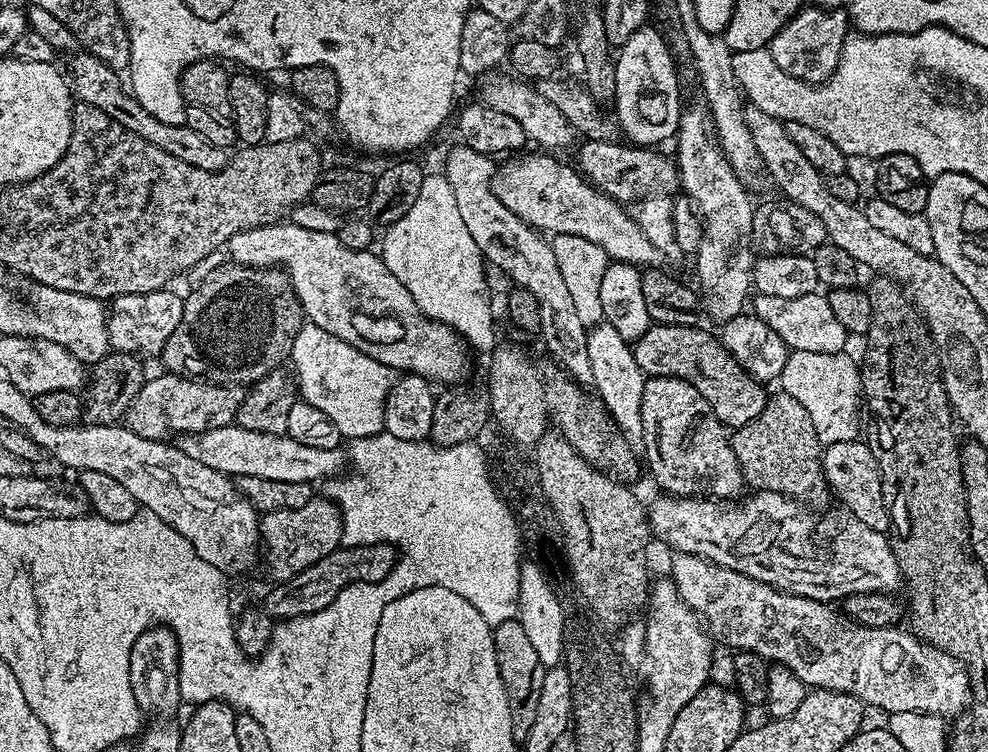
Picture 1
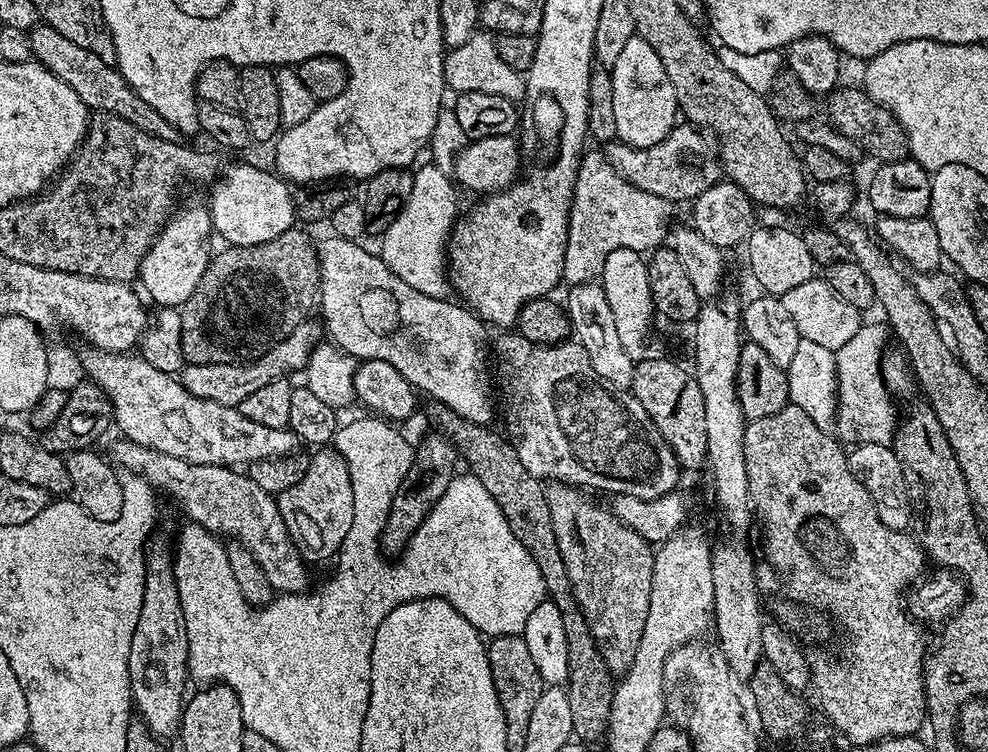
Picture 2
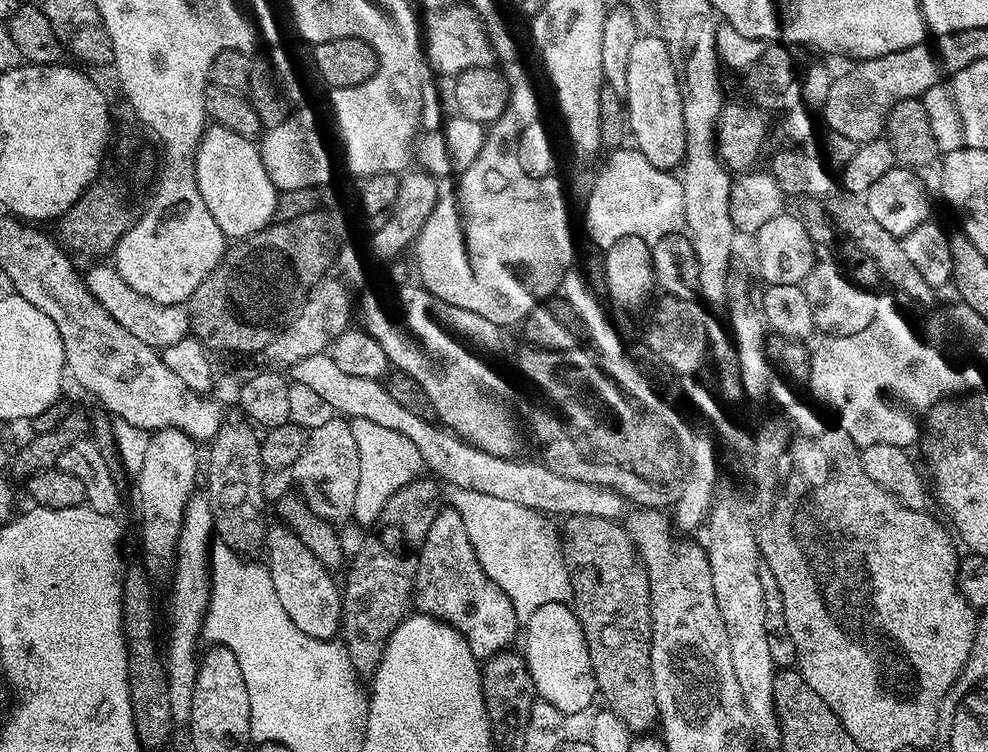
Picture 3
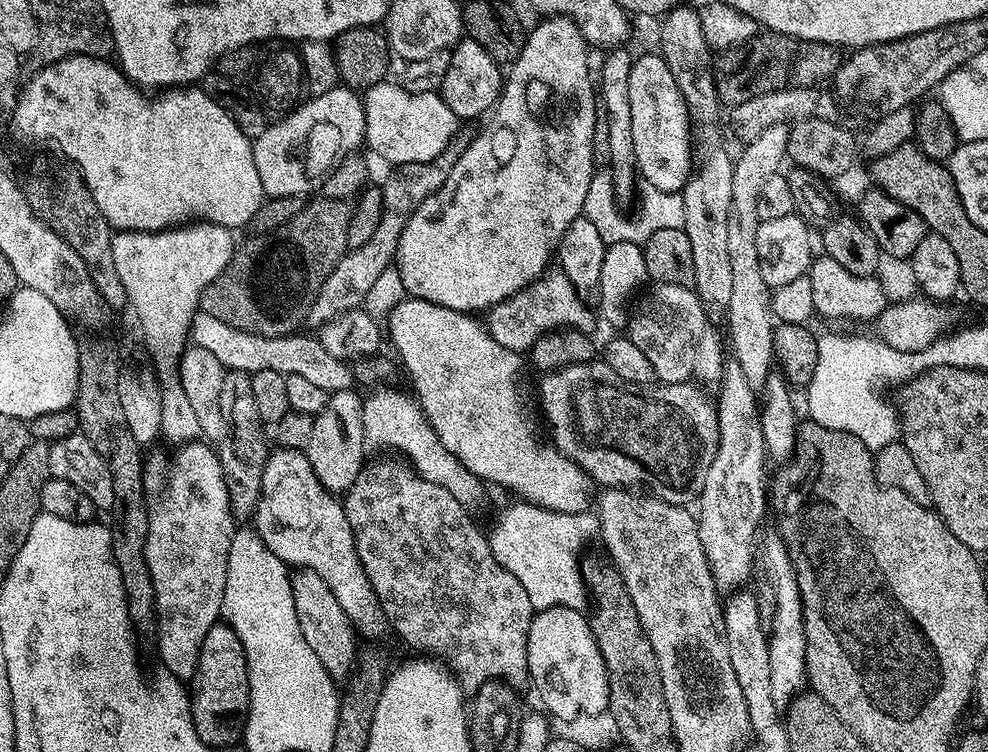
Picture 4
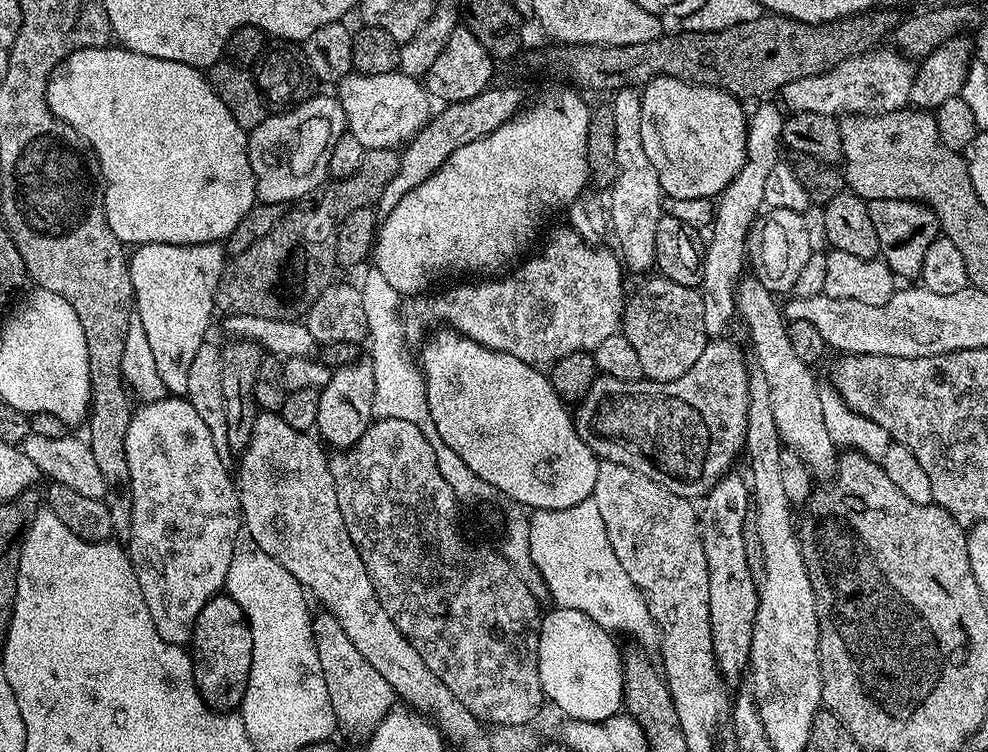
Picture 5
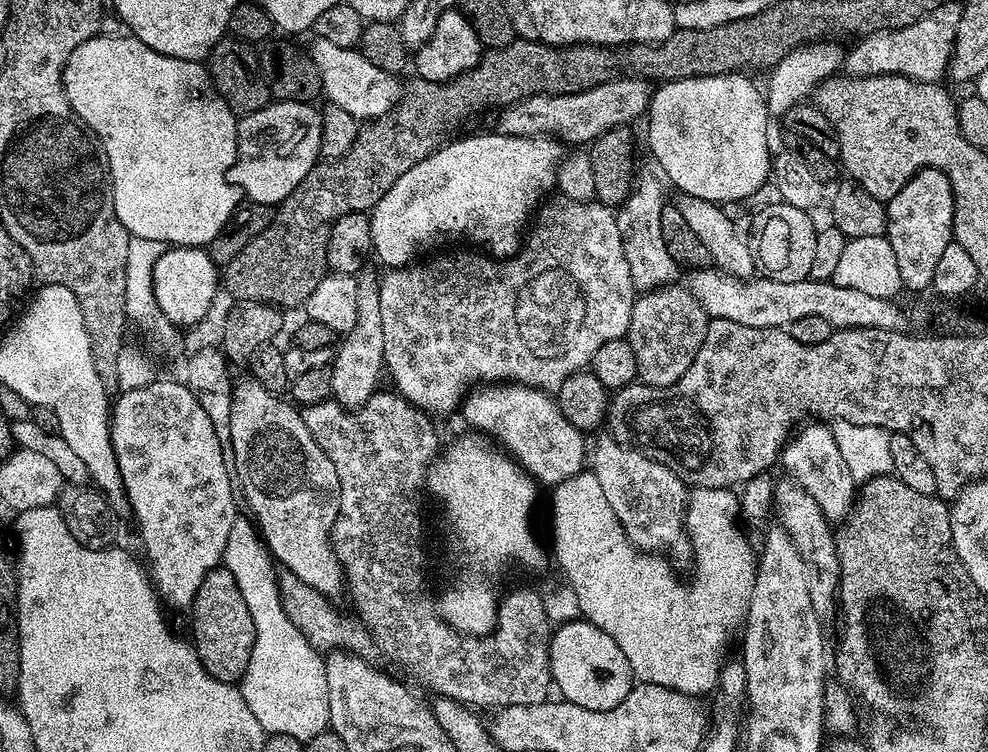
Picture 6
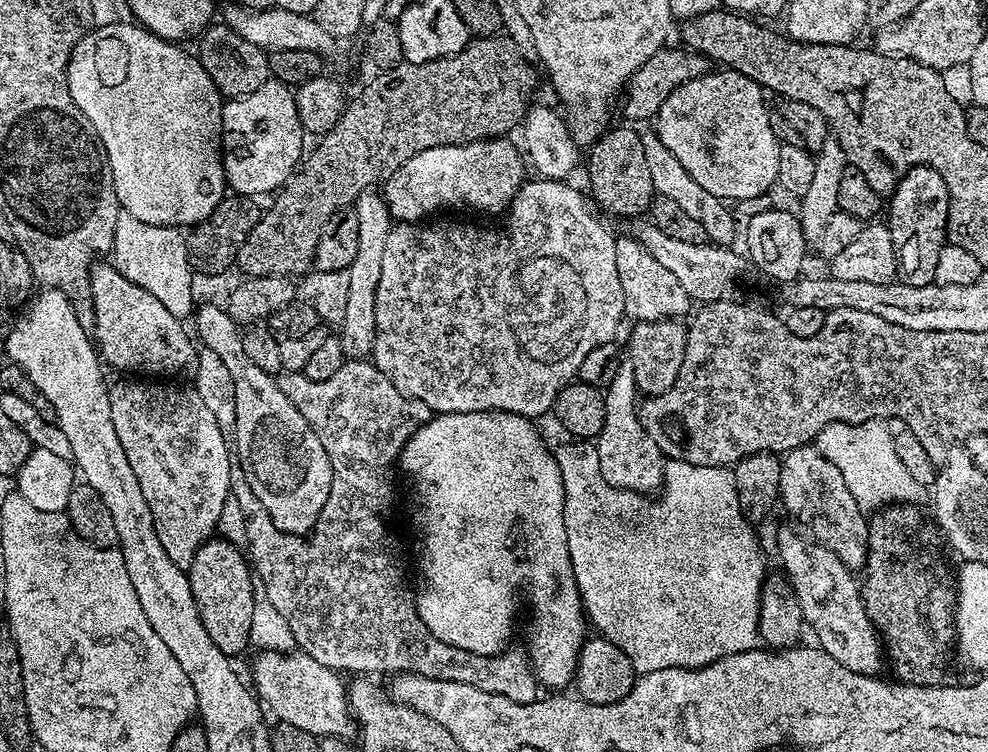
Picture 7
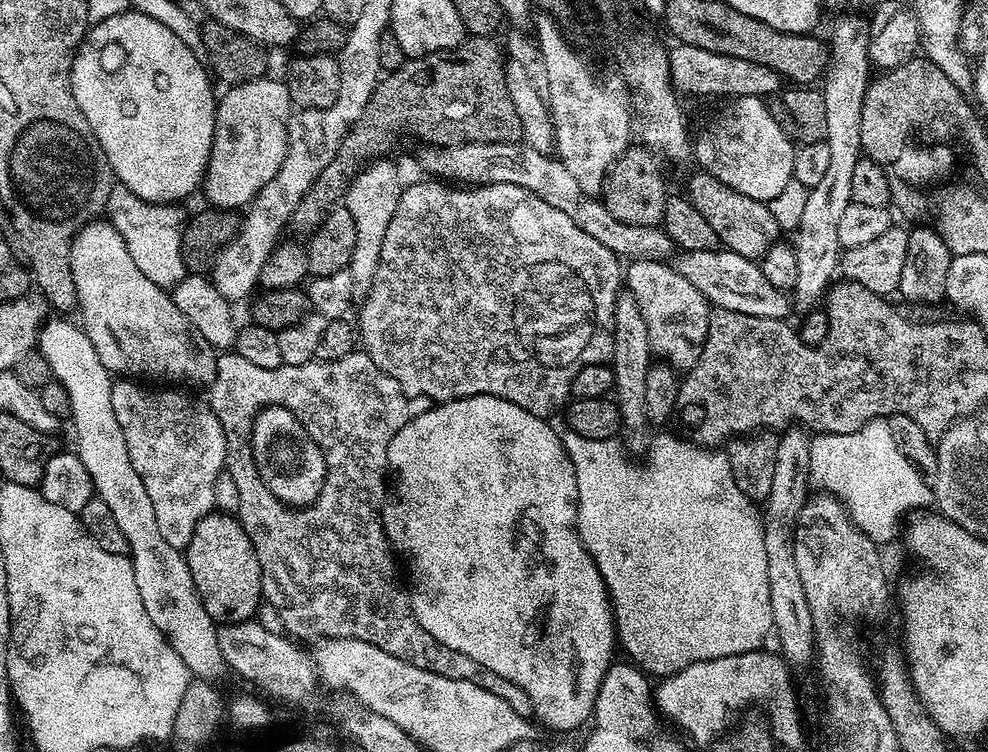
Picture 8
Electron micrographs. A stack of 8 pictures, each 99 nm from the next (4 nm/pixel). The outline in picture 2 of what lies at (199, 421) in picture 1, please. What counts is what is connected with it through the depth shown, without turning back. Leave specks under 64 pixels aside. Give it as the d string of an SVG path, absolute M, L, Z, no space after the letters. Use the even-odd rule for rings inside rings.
M315 319L303 320L290 334L276 344L269 352L263 352L256 360L250 360L247 364L190 364L185 363L178 379L191 395L200 399L209 399L210 402L221 403L222 406L237 407L254 390L261 386L267 386L269 382L283 380L289 374L307 369L310 354L316 345L321 343L322 328Z

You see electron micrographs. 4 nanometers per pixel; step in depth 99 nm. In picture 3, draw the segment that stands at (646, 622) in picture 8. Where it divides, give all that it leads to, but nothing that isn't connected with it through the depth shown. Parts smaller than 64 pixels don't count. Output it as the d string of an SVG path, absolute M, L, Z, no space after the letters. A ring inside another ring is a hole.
M477 492L455 493L454 507L466 526L466 534L474 548L474 554L482 566L482 570L512 600L517 617L526 618L538 610L538 606L546 606L550 602L568 604L572 598L572 583L568 577L568 567L564 561L562 536L551 519L543 512L536 512L526 506L518 506L518 502L505 502L502 498L490 498L488 494Z

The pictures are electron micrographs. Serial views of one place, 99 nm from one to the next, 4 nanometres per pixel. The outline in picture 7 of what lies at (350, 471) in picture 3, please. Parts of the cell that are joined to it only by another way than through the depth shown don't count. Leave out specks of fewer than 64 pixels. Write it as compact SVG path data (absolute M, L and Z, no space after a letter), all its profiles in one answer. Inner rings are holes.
M369 190L356 199L354 215L358 222L358 254L346 271L350 274L350 299L346 304L346 318L342 325L344 355L348 358L371 357L376 345L376 291L382 274L382 257L386 251L386 238L394 226L388 212L388 202L379 191Z

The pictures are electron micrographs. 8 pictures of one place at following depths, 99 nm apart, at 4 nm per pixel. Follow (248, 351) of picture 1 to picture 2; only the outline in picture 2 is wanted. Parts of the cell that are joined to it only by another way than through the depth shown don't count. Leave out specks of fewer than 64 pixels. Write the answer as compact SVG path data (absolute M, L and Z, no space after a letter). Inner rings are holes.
M294 226L278 238L270 238L270 242L262 242L254 246L242 246L241 248L225 247L225 252L218 251L211 257L211 263L202 274L198 284L194 287L194 292L190 298L186 299L183 307L180 308L180 317L182 318L182 354L185 361L190 364L247 364L250 360L256 360L263 352L269 352L276 344L282 342L303 320L309 319L311 310L318 300L318 287L320 285L320 258L318 255L317 245L312 244L312 240L303 232L305 229L300 226Z

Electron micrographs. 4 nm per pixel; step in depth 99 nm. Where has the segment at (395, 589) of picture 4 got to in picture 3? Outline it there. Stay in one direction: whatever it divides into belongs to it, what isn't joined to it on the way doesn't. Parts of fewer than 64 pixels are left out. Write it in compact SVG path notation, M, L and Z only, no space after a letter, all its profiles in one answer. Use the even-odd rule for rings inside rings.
M448 506L441 510L434 518L434 526L430 526L430 530L426 534L426 542L420 551L420 569L416 572L414 608L417 613L432 616L436 620L443 620L455 632L459 632L477 658L487 658L505 651L511 645L508 643L515 636L517 639L518 617L512 600L482 570L482 566L474 554L470 538L466 534L466 526L459 514L456 513L455 507Z

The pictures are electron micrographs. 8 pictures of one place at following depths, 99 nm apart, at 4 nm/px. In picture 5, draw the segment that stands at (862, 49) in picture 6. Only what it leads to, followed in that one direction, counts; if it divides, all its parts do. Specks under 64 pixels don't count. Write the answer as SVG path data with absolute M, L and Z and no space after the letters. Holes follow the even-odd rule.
M880 46L873 51L861 52L858 56L846 58L846 62L838 62L838 66L822 74L790 82L778 93L779 99L784 99L783 107L789 113L809 112L834 117L839 117L841 114L879 114L897 111L898 104L895 104L890 97L883 96L880 91L883 90L884 83L889 80L890 91L908 93L916 76L916 68L908 65L911 63L903 55L895 51L892 53L884 47Z

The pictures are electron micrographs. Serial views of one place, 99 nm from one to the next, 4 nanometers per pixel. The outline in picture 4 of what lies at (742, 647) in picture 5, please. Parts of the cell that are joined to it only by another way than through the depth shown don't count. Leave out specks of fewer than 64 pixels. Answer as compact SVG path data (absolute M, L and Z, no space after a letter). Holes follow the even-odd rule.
M729 359L724 365L718 397L718 450L714 454L714 462L710 462L704 489L698 497L698 534L702 538L702 548L716 583L716 591L732 594L743 589L753 579L752 560L758 548L756 531L760 528L764 508L766 512L769 507L770 492L766 487L766 476L764 480L766 453L758 396L746 382L742 366L736 359Z

